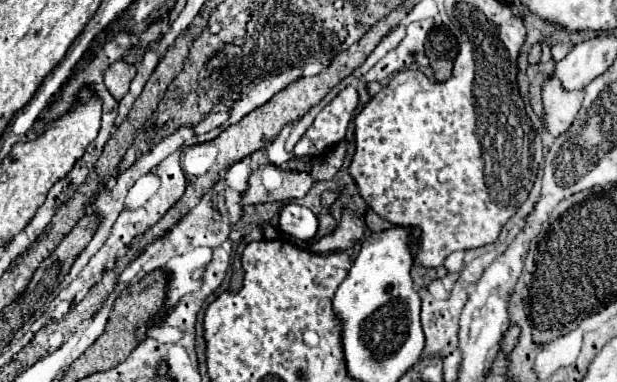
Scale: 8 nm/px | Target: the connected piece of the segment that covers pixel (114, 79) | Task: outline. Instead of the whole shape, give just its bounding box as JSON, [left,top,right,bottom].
[103,60,135,100]

